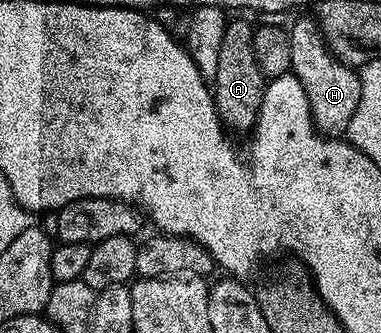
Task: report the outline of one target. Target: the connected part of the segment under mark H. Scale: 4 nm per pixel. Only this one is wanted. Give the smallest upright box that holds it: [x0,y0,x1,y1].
[290,18,362,138]

